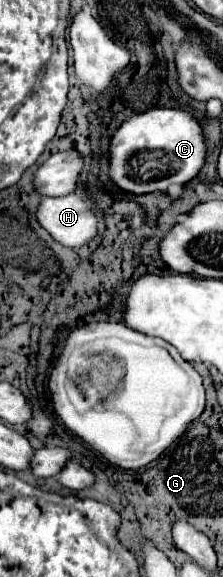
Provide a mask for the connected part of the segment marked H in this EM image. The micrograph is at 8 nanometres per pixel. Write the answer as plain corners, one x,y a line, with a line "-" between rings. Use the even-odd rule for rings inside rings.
79,195
43,197
37,219
51,233
51,237
65,247
79,249
97,237
95,207

